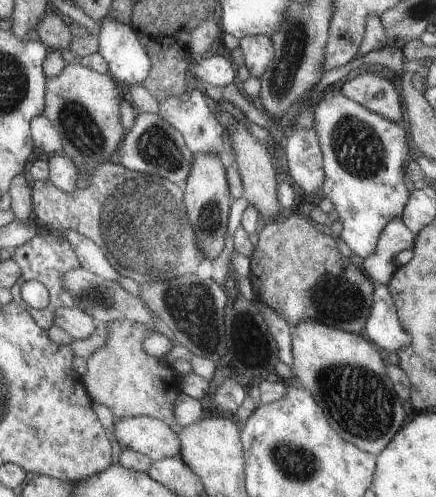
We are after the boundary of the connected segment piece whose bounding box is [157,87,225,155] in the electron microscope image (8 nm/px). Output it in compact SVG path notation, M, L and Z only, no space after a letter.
M199 87L191 89L185 99L162 97L159 102L157 114L170 126L173 126L186 139L187 146L192 154L198 153L224 153L224 129L212 110L206 103L206 96Z

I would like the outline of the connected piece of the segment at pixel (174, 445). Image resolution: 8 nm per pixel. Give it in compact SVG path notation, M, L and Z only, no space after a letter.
M145 416L124 417L115 420L114 423L116 438L121 448L131 448L147 455L152 461L174 456L181 449L181 442L178 442L179 436L176 436L174 430L160 419Z

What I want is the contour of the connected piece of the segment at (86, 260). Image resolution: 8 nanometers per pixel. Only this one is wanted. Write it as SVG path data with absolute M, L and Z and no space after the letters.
M66 229L60 234L74 247L75 253L79 257L80 266L86 270L96 273L106 280L116 282L118 277L123 274L121 270L116 270L114 265L110 264L108 256L95 242L81 235L77 230Z

